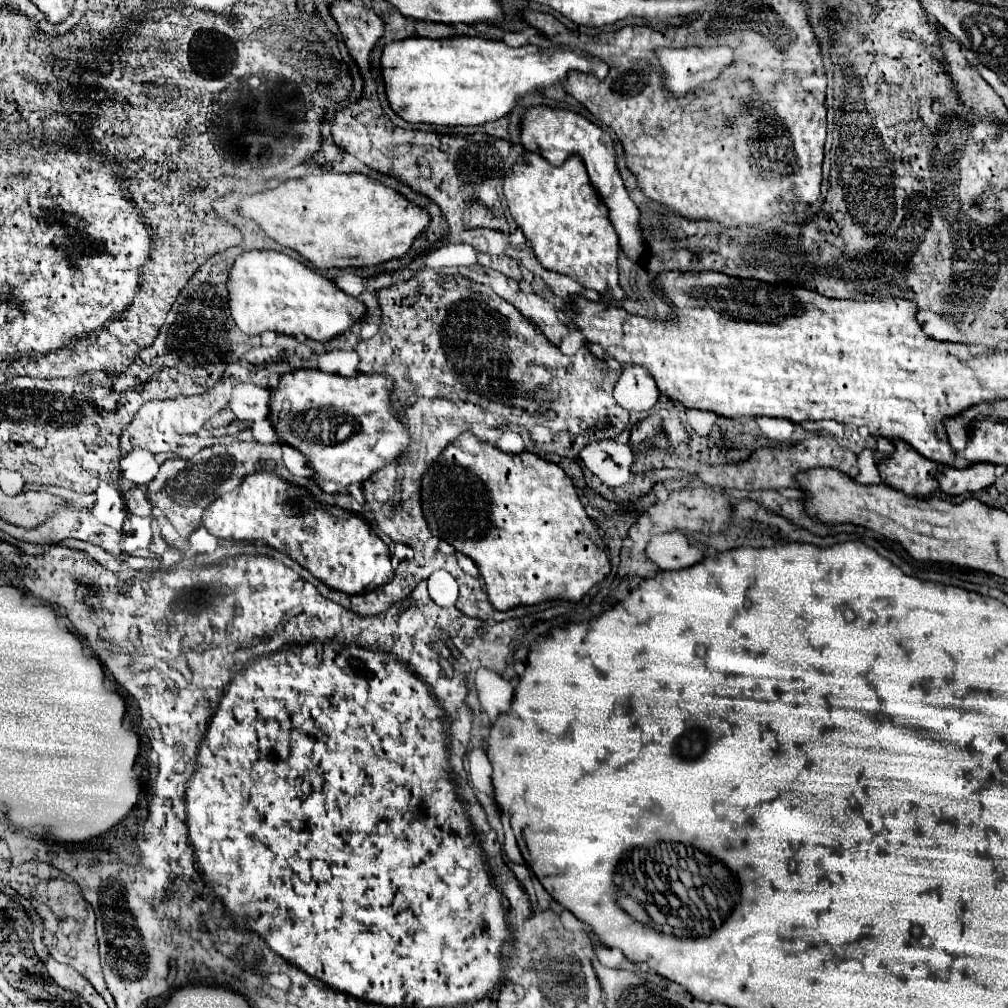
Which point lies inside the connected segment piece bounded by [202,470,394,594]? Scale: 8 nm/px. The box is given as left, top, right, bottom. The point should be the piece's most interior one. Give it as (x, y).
(338, 546)

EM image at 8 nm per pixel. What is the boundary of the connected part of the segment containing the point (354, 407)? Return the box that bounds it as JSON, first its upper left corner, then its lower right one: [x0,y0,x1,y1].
[270,370,412,494]

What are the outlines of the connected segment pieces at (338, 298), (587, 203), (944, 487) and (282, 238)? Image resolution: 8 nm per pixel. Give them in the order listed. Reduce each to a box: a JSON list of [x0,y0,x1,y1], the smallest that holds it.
[[230,250,366,342],[504,152,626,300],[936,464,994,496],[238,172,430,270]]

